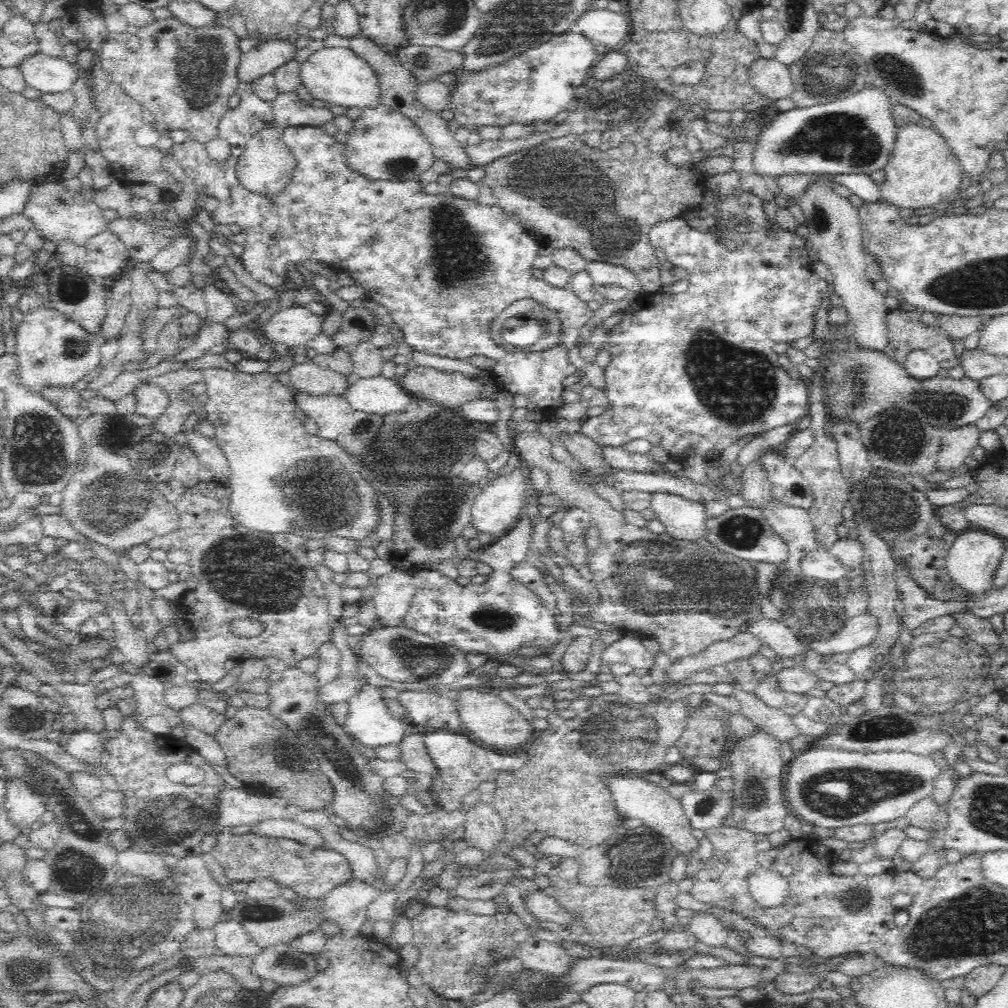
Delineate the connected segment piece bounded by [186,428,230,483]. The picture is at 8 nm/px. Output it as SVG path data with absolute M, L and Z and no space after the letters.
M196 428L187 435L188 447L192 449L202 465L209 468L213 474L213 481L226 482L230 476L230 469L222 447L215 438L203 436Z

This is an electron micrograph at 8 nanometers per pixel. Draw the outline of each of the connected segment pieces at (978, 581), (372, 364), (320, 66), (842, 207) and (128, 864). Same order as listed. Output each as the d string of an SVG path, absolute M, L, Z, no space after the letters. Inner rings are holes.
M971 528L955 537L946 554L944 570L950 575L950 580L967 594L966 598L984 597L984 593L993 588L1002 554L1004 540L984 529Z
M360 340L360 342L350 342L350 344L337 344L336 349L346 351L353 362L353 372L360 378L368 378L380 375L384 362L383 348L376 346L370 340Z
M324 46L314 51L301 66L301 81L314 99L330 102L337 107L366 110L381 104L381 79L353 50L346 47Z
M814 181L806 190L803 191L803 195L798 200L800 209L804 213L806 219L805 226L809 230L808 250L813 260L818 260L826 264L832 278L834 279L834 291L840 296L842 300L842 306L847 311L849 318L850 338L854 341L854 348L862 349L862 352L876 352L882 353L888 344L888 331L886 322L886 304L884 303L884 294L874 289L874 282L867 279L866 275L866 259L864 253L862 253L863 238L860 234L860 220L858 210L851 206L846 198L840 197L834 194L834 192L828 190L826 184L829 181L825 181L820 184L818 181Z
M124 850L119 852L118 862L125 874L141 875L152 880L166 880L173 876L173 869L170 870L164 863L164 856L154 852Z

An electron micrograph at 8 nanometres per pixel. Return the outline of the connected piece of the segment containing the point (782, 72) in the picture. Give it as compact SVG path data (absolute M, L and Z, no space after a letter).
M774 56L760 57L749 70L751 85L772 103L780 98L790 97L794 92L794 83L789 66L782 64Z

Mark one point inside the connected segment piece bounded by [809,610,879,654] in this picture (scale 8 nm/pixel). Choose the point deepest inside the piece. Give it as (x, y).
(861, 630)

